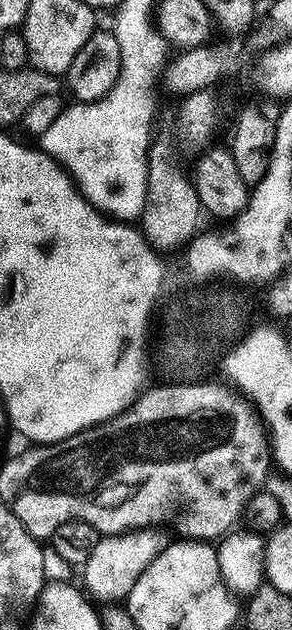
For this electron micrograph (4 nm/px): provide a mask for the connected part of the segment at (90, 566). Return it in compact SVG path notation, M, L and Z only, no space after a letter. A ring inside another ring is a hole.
M150 525L124 530L116 535L102 536L81 568L84 583L82 586L88 592L93 591L97 595L104 595L107 599L126 600L133 585L137 585L137 577L141 577L141 573L164 549L165 538L163 539L159 531L161 530Z

